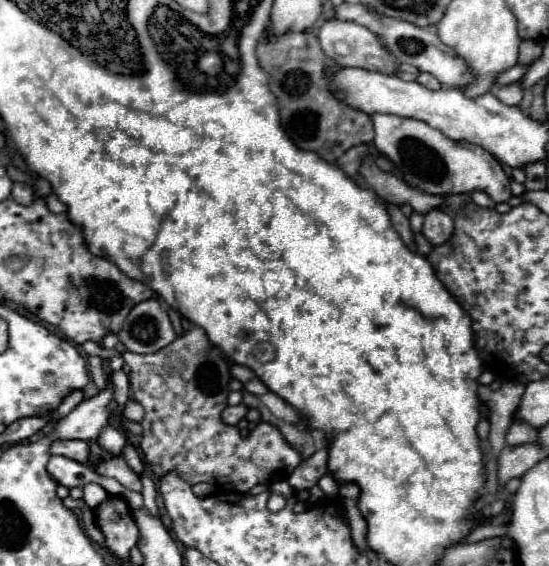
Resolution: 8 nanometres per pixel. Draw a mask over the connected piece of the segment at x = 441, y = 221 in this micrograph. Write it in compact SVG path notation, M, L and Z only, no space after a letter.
M432 210L424 216L422 234L426 236L426 240L432 246L440 246L440 244L448 242L448 238L452 236L452 230L454 230L454 220L446 212Z

